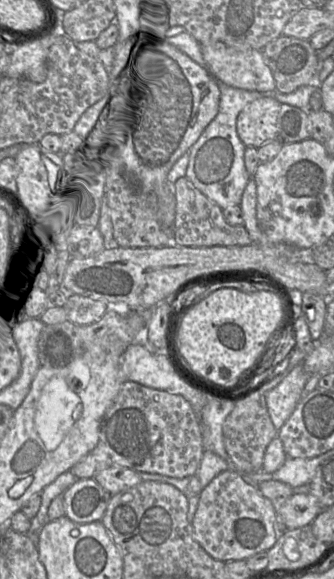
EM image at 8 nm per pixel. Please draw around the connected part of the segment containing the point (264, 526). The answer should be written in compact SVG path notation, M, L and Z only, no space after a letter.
M234 468L219 473L201 490L191 525L194 539L212 558L224 563L268 551L278 539L271 501L261 494L257 484L251 484Z

